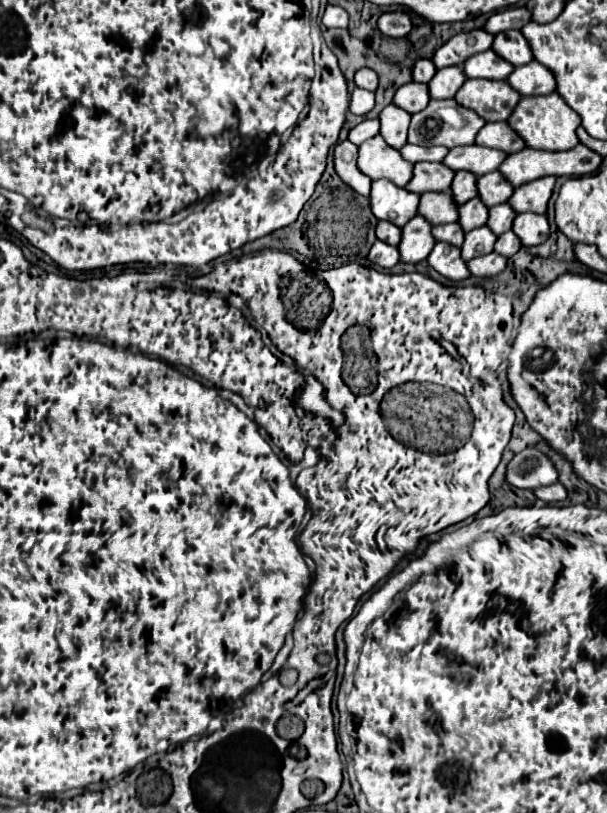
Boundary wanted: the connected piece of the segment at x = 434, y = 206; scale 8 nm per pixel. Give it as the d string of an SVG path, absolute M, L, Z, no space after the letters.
M426 193L420 197L420 215L432 225L458 221L458 203L452 193Z

